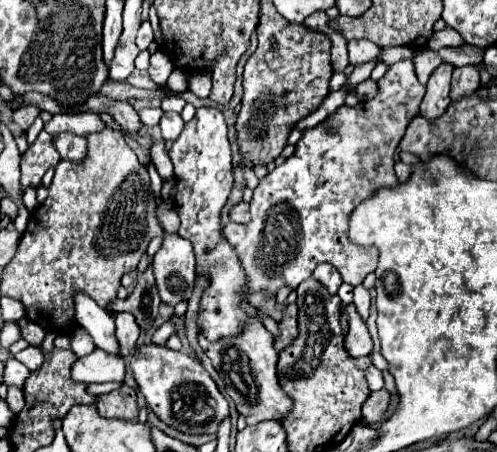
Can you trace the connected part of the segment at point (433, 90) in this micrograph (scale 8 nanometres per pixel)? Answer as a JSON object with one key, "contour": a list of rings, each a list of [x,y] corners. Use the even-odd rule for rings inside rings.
{"contour":[[[443,63],[431,73],[431,77],[427,81],[425,97],[421,101],[421,115],[423,117],[431,117],[431,119],[439,117],[447,109],[447,103],[451,103],[451,99],[449,99],[451,73],[453,73],[451,63]]]}

